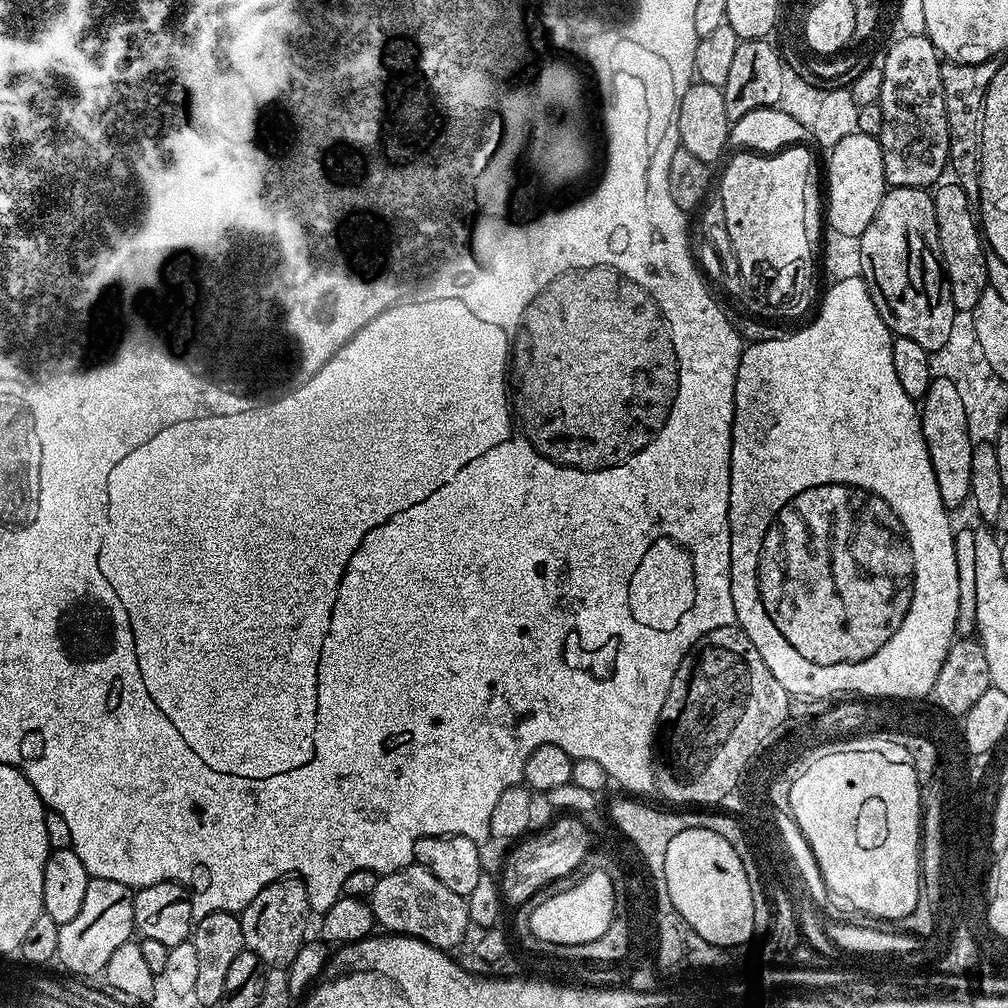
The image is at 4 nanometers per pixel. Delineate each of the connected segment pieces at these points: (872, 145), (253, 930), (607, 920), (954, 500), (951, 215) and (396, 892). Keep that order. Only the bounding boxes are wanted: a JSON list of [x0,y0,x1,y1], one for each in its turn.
[[827,130,886,237],[239,878,308,968],[529,870,615,946],[919,378,974,510],[932,182,989,313],[370,862,470,950]]

